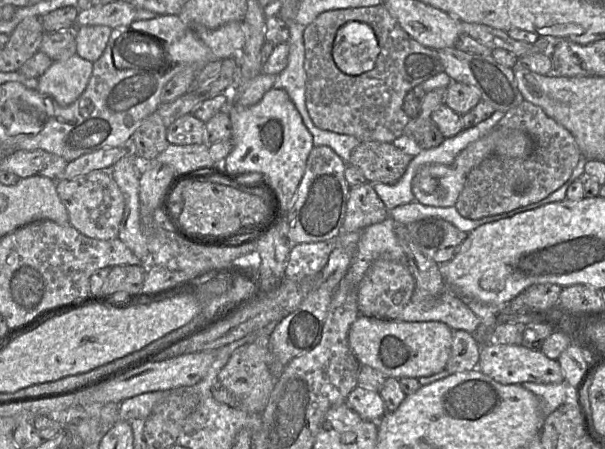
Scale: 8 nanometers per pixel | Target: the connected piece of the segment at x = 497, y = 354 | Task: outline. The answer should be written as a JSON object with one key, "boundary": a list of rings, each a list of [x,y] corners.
{"boundary":[[[483,344],[477,368],[495,381],[506,385],[524,382],[554,384],[564,381],[558,360],[548,358],[540,350],[532,350],[522,345]]]}

